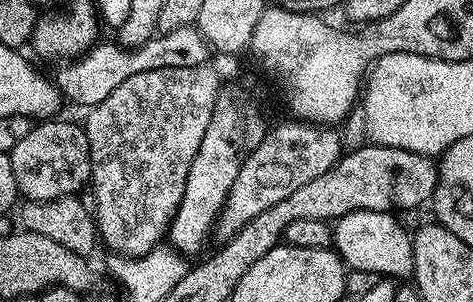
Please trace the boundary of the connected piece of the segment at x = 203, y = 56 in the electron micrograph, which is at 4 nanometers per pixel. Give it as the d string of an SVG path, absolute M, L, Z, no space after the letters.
M196 25L175 28L166 34L158 33L141 46L128 47L116 41L98 41L96 46L86 54L66 61L57 70L55 85L60 90L62 99L74 102L77 106L92 108L107 100L123 80L131 80L139 72L151 72L159 68L195 68L204 66L210 61L211 47L209 41L201 35Z

